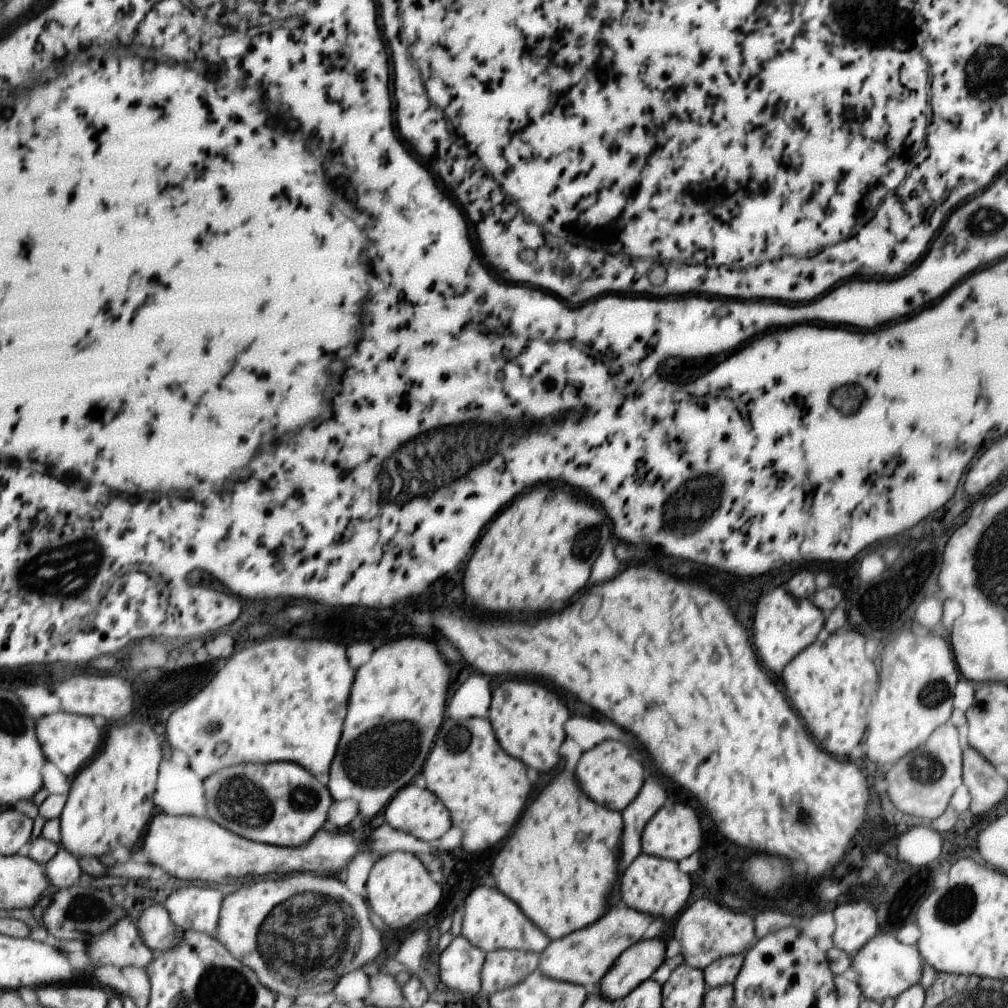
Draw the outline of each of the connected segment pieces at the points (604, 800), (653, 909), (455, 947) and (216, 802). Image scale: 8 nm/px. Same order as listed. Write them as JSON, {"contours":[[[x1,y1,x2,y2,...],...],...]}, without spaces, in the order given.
{"contours":[[[607,740,587,750,579,758,575,766,575,780,581,784,581,792,585,792,589,800,597,800,597,804,605,804,605,808,621,812,637,796,643,782,643,770,641,764,629,756,627,748,621,742]],[[645,853,637,855,637,860,633,860,633,864,629,864,629,868,625,868,621,876,619,896,623,904,633,910,655,916,668,924,669,920,673,920,685,908,685,900,689,896,689,884,691,884,689,876,677,870,677,863,665,858,661,860,661,857,649,856]],[[459,935,439,953,439,978,448,989,475,994,480,990,484,952]],[[245,764,233,766,205,780,211,818,255,842,301,847,329,821,334,798,326,779,316,777,299,764]]]}

